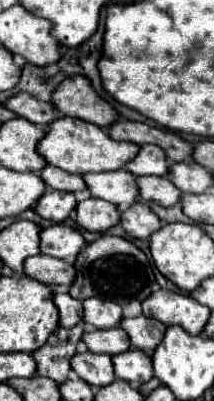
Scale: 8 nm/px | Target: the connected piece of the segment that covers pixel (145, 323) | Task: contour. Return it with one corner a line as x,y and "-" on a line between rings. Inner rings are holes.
138,315
132,319
124,317
120,325
128,333
132,347
136,347
148,355
152,355
154,347
158,345
158,341
162,341
162,335
166,331
166,327
162,323
158,323
158,319
150,319
144,315

